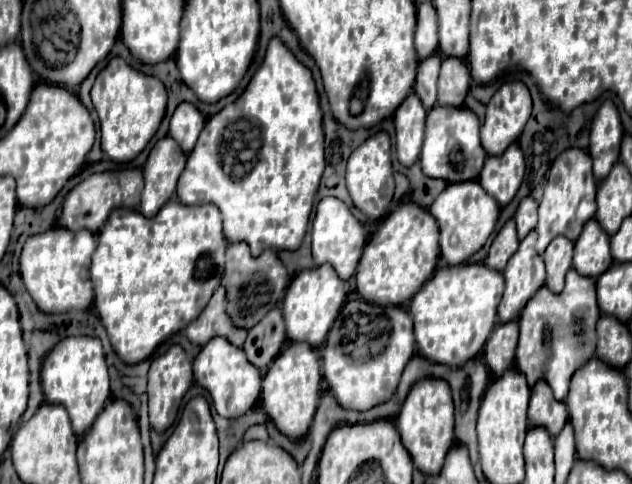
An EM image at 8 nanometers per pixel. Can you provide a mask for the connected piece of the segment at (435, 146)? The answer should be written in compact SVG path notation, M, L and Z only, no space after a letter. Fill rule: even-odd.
M436 104L428 116L426 116L426 130L424 130L424 144L420 152L420 164L426 176L430 178L444 178L446 182L462 182L462 180L472 180L480 174L482 164L486 160L486 152L480 146L480 120L478 116L464 106L464 110L448 110L448 106ZM460 152L464 162L462 164L452 164L450 154Z

